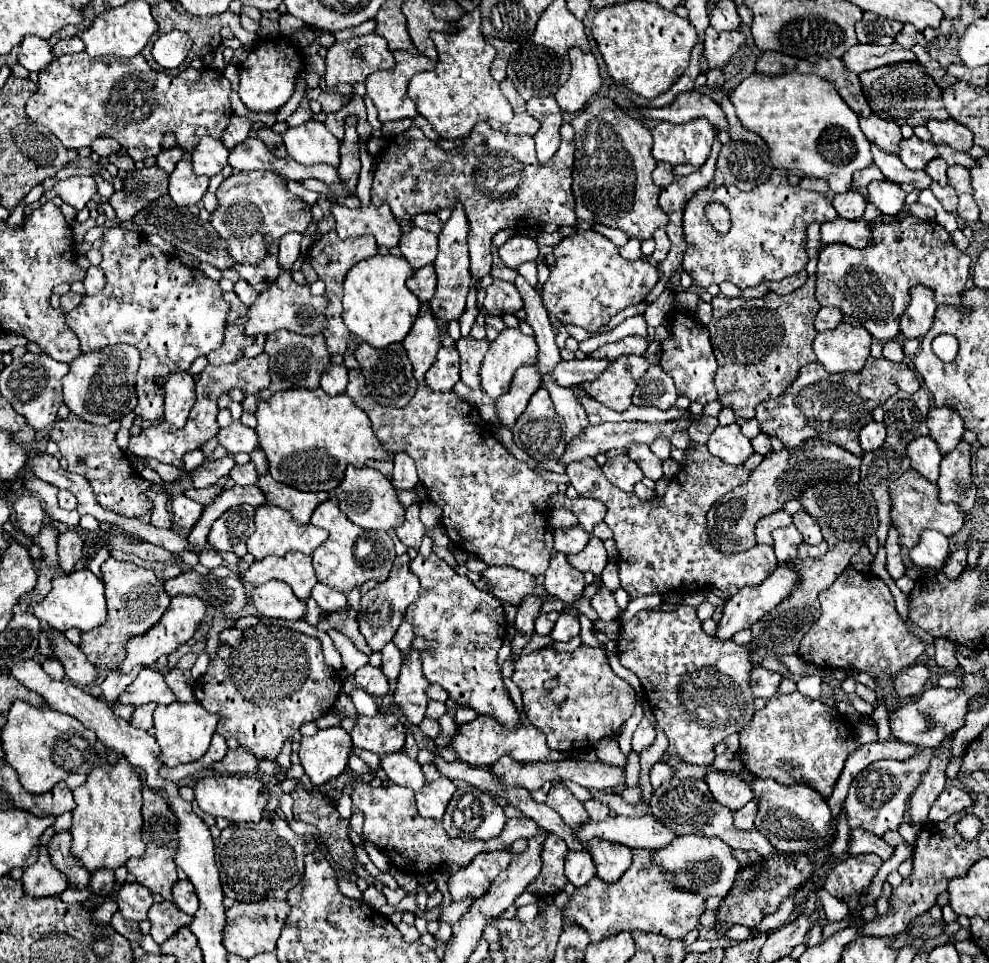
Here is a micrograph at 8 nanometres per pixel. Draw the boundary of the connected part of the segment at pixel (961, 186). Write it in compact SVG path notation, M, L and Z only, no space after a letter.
M949 166L947 178L949 178L949 184L957 190L957 194L963 194L963 192L973 194L971 176L969 176L969 170L965 166Z

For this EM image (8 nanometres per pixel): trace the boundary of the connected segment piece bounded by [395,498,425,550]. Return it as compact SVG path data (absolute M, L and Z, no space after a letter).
M417 498L417 502L407 508L403 526L395 528L399 540L401 540L407 548L415 548L415 550L419 550L421 538L423 538L423 534L425 534L425 526L423 526L421 520L419 520L419 508L421 508L421 500Z

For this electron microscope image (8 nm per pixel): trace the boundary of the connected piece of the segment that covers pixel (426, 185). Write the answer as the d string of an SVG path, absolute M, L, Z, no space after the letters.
M479 122L479 124L475 124L475 128L471 130L471 134L465 138L465 144L459 146L459 148L455 148L455 150L449 150L449 152L445 152L443 148L439 148L439 146L437 146L435 142L431 142L417 126L413 126L413 128L405 130L403 134L395 136L395 138L389 142L389 146L385 148L385 152L379 156L377 166L375 166L373 188L371 188L371 202L377 204L377 206L389 204L391 212L393 212L395 218L399 218L399 220L411 220L411 216L421 214L421 212L437 212L437 210L441 210L441 208L453 208L453 204L461 202L470 225L467 242L469 245L469 254L471 254L471 276L473 276L473 278L481 278L481 276L485 276L485 274L491 272L491 244L489 244L489 242L491 242L491 238L493 238L493 234L495 234L497 230L501 230L501 228L517 228L517 226L521 226L521 224L525 224L525 226L541 226L541 224L547 224L547 222L549 222L549 224L557 224L557 226L575 226L575 224L577 224L575 198L573 198L573 192L571 192L571 170L573 170L573 154L575 154L573 128L571 128L571 124L565 122L559 132L561 132L561 146L559 146L559 150L555 152L555 156L553 156L547 164L539 164L537 158L535 158L535 142L533 142L533 136L503 134L503 132L499 132L499 130L493 130L493 128L489 126L489 122Z

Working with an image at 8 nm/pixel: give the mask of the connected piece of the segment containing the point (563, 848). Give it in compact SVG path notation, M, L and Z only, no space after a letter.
M549 834L541 850L543 868L539 876L527 886L527 892L535 896L555 896L557 892L561 892L563 886L569 882L567 876L563 874L565 856L567 856L567 844L557 834Z

